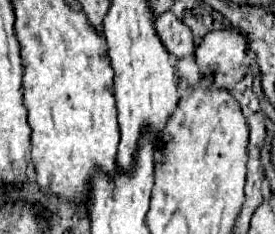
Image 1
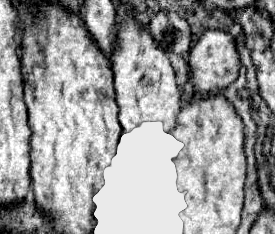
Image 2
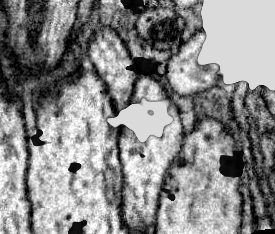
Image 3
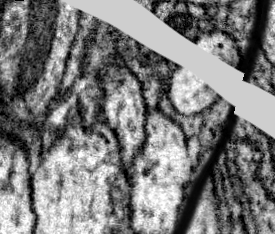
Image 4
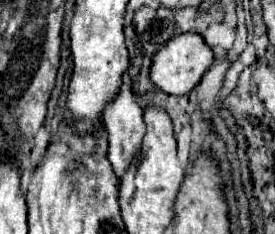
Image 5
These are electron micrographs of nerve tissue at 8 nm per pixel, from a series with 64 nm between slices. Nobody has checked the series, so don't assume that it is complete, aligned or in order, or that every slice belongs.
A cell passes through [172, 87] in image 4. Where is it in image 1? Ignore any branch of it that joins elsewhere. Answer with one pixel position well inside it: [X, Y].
[222, 55]

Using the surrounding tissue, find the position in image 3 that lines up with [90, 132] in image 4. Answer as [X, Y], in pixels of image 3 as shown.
[85, 115]

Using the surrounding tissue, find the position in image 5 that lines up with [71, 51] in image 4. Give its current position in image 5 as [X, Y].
[68, 36]

